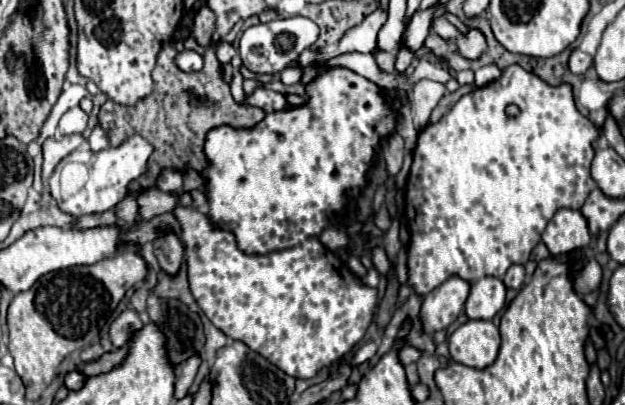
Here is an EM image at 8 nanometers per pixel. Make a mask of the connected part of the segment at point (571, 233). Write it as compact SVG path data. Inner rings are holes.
M558 209L558 213L544 229L542 241L554 257L564 257L568 253L576 253L590 247L592 235L588 229L588 221L580 211Z

